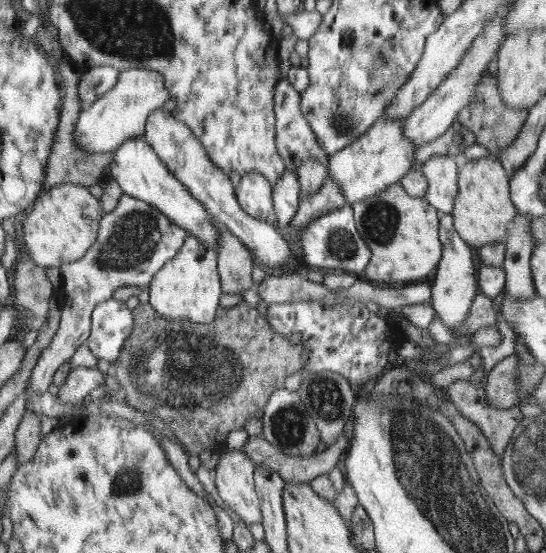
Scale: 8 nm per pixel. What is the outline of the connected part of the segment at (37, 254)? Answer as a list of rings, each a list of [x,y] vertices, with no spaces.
[[[55,184],[45,192],[40,192],[22,222],[23,237],[31,259],[44,268],[60,267],[61,264],[81,259],[95,243],[101,217],[101,203],[89,193],[87,186]]]

